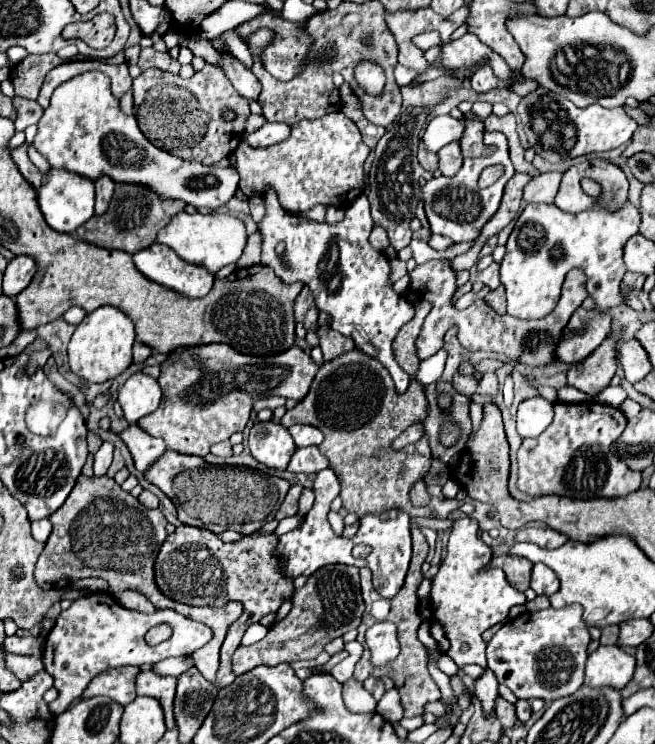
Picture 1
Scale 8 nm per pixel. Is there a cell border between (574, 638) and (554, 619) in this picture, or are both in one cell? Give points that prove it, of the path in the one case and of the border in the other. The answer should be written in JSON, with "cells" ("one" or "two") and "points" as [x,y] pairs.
{"cells":"one","points":[[563,644]]}

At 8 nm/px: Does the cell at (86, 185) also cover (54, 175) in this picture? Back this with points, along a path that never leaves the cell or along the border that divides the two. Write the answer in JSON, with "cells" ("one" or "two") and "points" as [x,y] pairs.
{"cells":"one","points":[[70,181]]}

